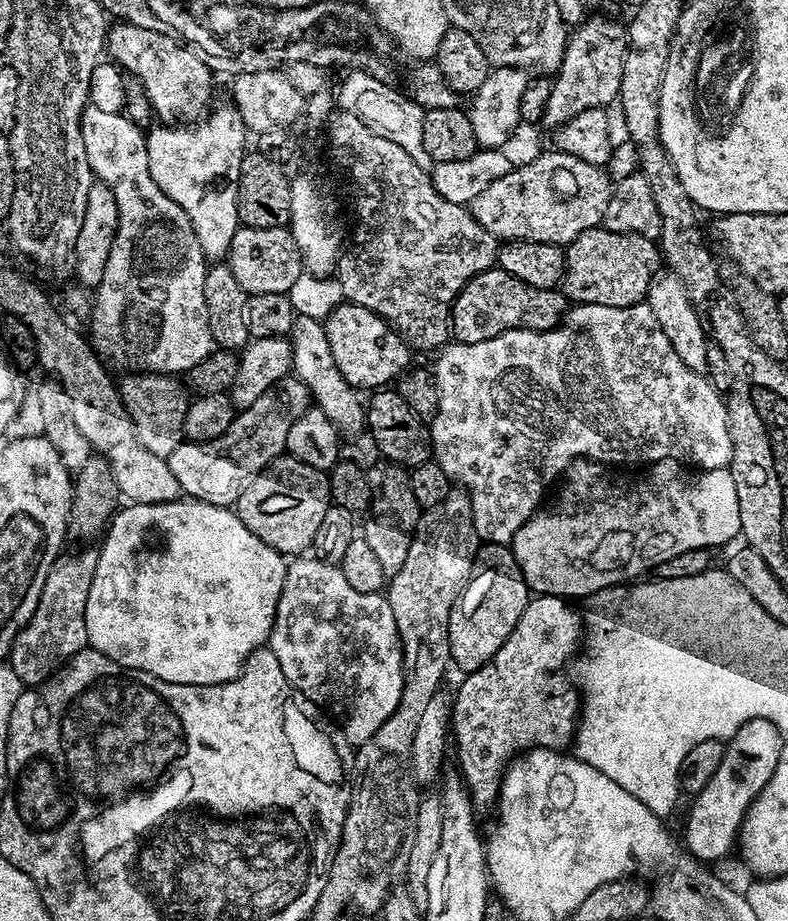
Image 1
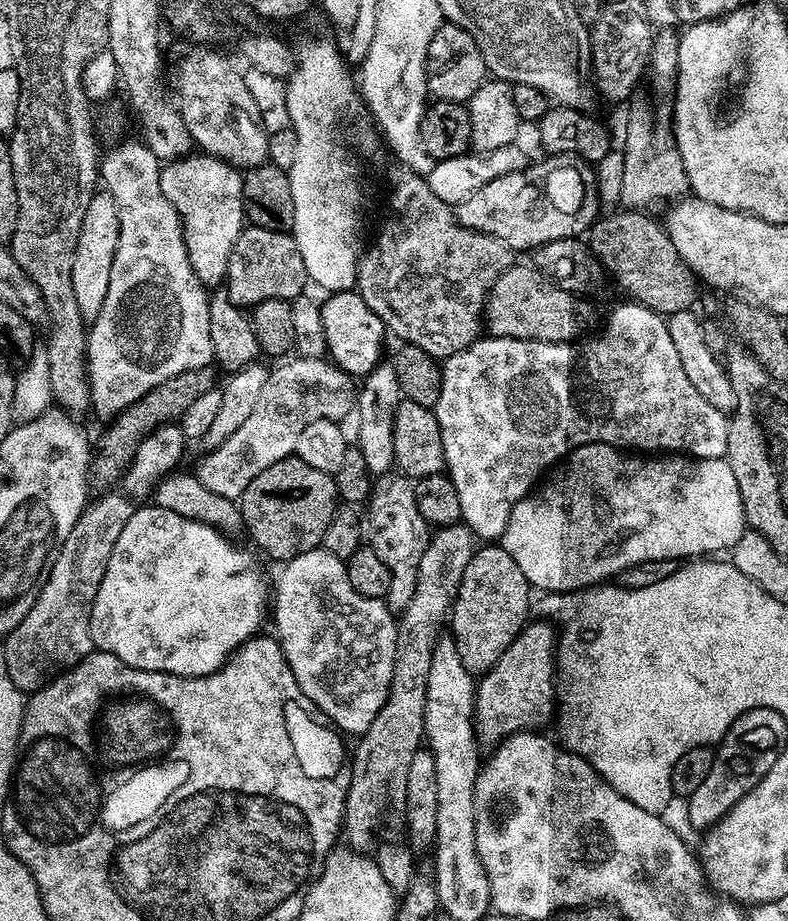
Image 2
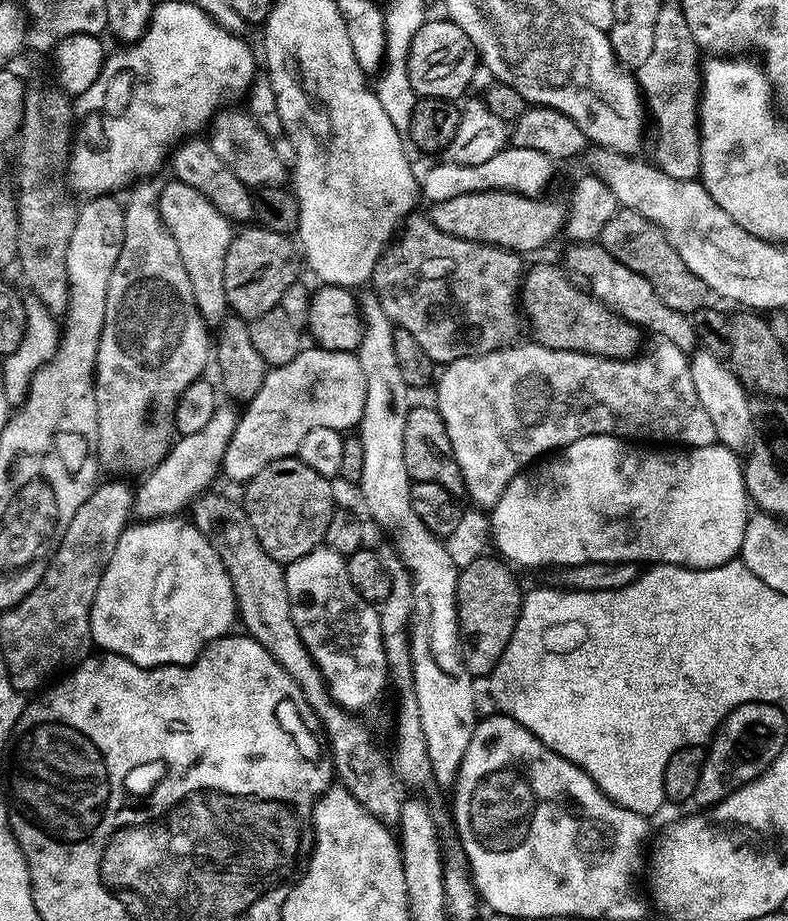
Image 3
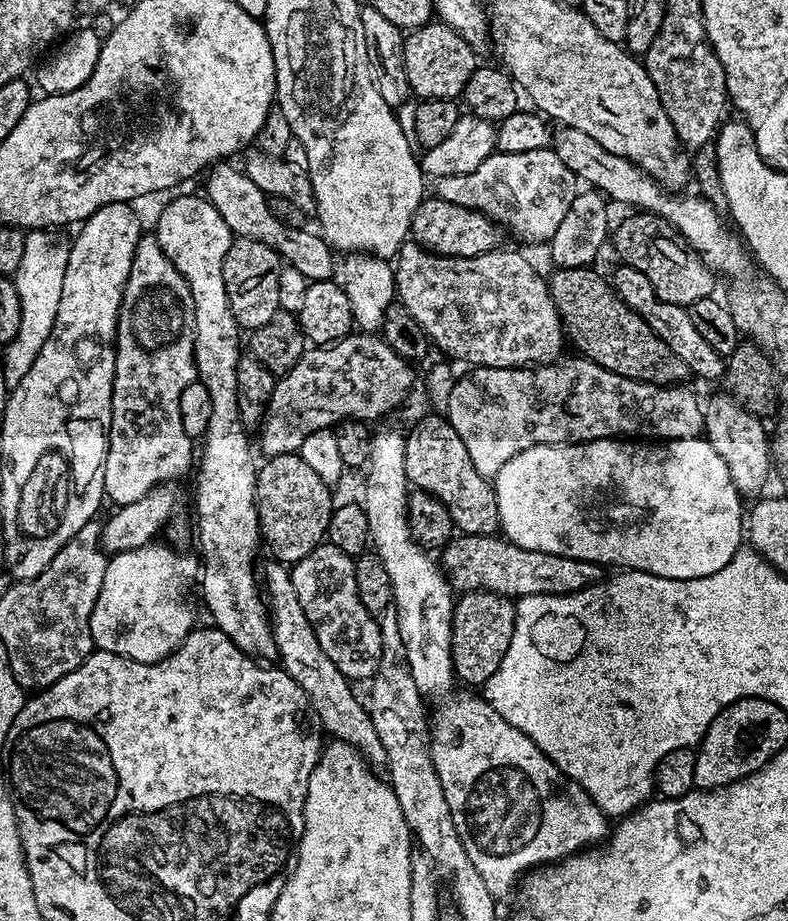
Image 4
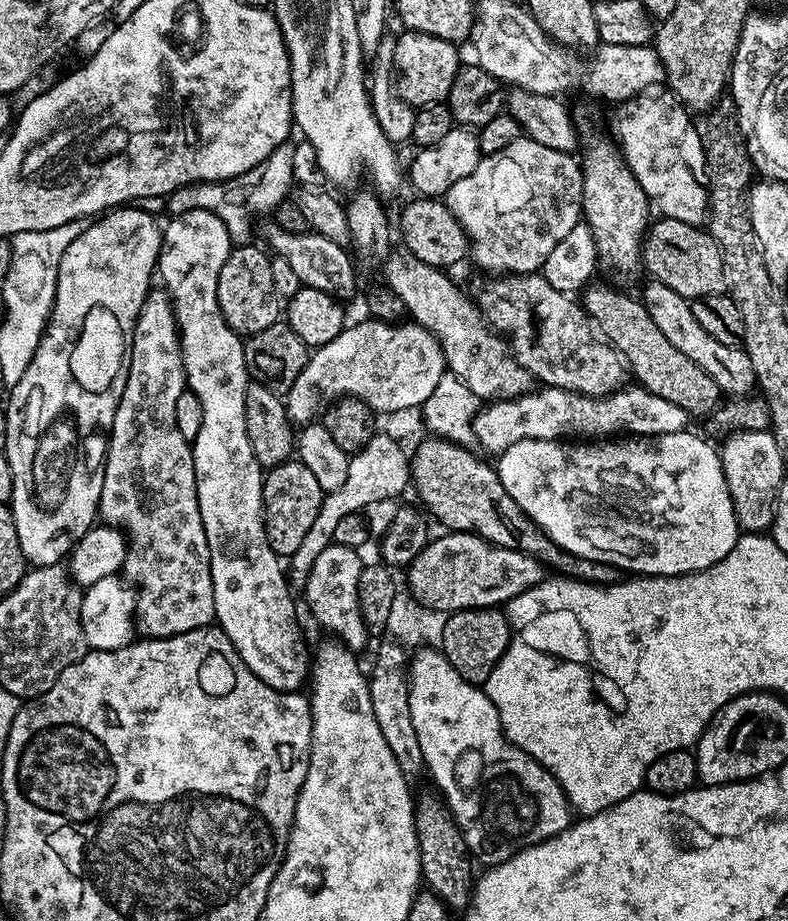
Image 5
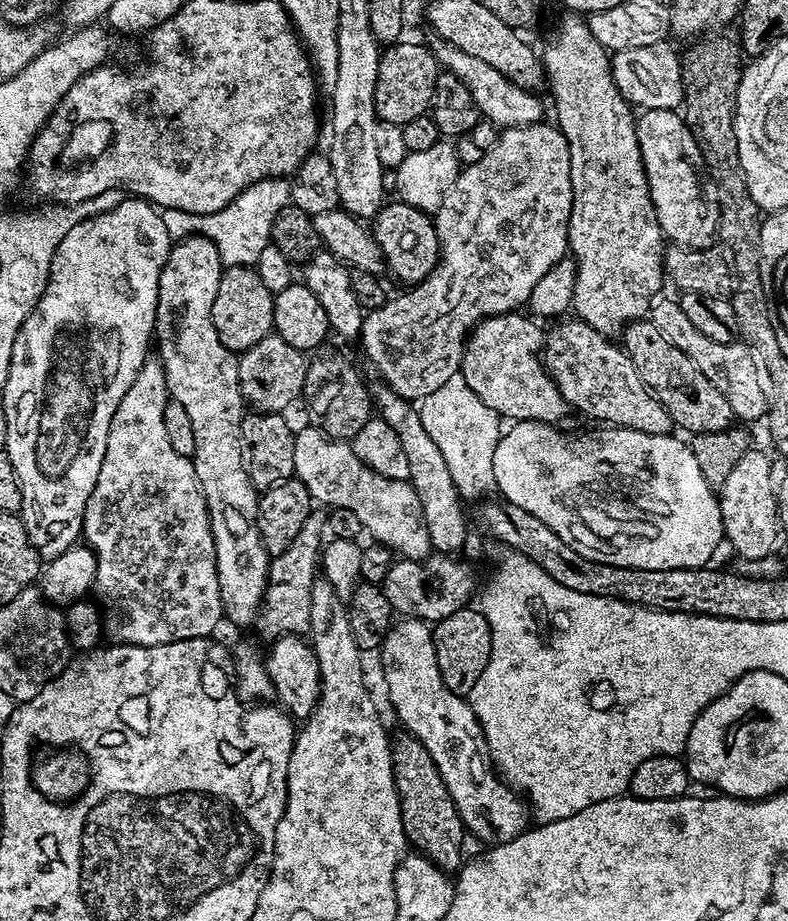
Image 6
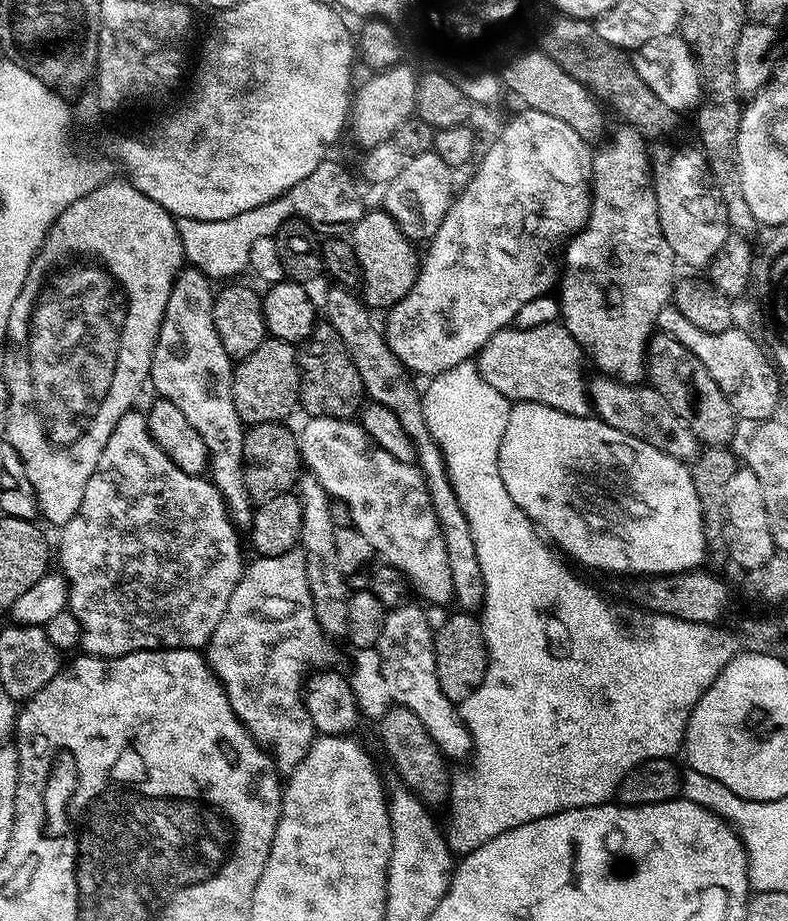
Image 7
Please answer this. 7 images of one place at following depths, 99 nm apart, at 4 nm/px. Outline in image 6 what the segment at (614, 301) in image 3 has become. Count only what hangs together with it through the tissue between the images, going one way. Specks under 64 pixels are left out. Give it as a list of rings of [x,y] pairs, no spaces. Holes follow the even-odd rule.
[[[657,299],[650,309],[652,324],[658,326],[658,330],[662,330],[662,334],[666,334],[666,338],[670,338],[670,342],[685,352],[696,363],[698,370],[702,370],[702,374],[706,374],[706,378],[720,388],[726,402],[730,402],[730,410],[737,421],[763,421],[768,415],[768,399],[762,386],[760,364],[752,349],[739,339],[734,342],[714,342],[714,338],[706,338],[706,334],[702,334],[702,330],[697,330],[694,322],[686,318],[679,299],[664,299]]]

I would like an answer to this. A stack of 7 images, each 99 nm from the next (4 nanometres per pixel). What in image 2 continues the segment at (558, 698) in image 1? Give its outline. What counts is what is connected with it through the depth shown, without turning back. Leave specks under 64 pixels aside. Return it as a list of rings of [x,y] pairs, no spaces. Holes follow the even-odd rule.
[[[533,619],[525,624],[524,629],[514,638],[514,642],[510,642],[506,654],[502,654],[502,658],[498,658],[498,662],[494,662],[494,666],[489,672],[485,672],[483,676],[479,677],[476,684],[474,723],[476,738],[481,745],[495,746],[516,732],[543,729],[543,724],[547,720],[549,723],[553,719],[558,708],[558,688],[554,683],[557,639],[557,629],[547,619]]]

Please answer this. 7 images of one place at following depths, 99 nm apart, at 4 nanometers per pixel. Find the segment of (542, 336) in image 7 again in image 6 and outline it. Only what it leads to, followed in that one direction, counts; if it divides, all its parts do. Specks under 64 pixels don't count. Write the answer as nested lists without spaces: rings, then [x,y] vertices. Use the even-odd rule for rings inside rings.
[[[519,311],[487,316],[467,337],[461,360],[460,375],[478,398],[509,421],[541,420],[559,423],[568,408],[555,380],[541,358],[546,341],[545,329],[540,329],[531,315]]]

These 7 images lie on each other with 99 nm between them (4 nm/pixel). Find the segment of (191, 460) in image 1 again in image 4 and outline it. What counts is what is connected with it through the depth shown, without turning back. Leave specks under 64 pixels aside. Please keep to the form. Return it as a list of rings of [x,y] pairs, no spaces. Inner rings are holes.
[[[349,334],[327,346],[312,346],[301,356],[289,372],[277,379],[264,409],[264,418],[258,425],[260,448],[265,457],[281,456],[287,452],[299,453],[302,442],[323,428],[331,429],[344,420],[373,422],[383,412],[396,408],[412,388],[412,368],[387,342],[376,334]]]

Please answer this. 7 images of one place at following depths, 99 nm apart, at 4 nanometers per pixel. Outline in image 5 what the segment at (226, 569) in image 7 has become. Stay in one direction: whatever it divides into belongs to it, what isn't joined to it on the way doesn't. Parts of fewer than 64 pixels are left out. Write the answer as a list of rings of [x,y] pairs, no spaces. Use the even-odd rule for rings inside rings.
[[[163,290],[149,291],[140,307],[140,313],[136,318],[136,325],[132,328],[130,347],[128,350],[128,377],[126,386],[122,390],[122,398],[116,407],[114,422],[107,433],[108,451],[104,458],[104,477],[102,478],[102,492],[100,494],[99,519],[105,525],[119,528],[127,537],[127,552],[125,554],[124,567],[122,569],[123,579],[133,585],[136,590],[136,615],[134,617],[135,627],[139,635],[144,638],[155,638],[157,636],[177,636],[186,634],[190,630],[207,628],[216,619],[214,610],[214,584],[210,578],[210,550],[206,542],[206,530],[202,526],[202,514],[198,510],[198,498],[196,497],[196,479],[194,478],[194,458],[192,457],[192,446],[189,441],[184,440],[177,430],[174,406],[176,399],[185,392],[186,381],[184,378],[184,367],[180,358],[180,331],[176,329],[176,317],[172,314],[172,302],[168,299],[167,292]]]

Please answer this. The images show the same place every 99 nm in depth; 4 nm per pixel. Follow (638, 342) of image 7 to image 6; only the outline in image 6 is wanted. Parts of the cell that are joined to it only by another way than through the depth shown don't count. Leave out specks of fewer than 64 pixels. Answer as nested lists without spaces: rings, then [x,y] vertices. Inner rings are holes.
[[[564,14],[560,20],[560,25],[556,28],[556,33],[548,40],[548,45],[542,48],[542,59],[544,62],[544,71],[546,73],[546,82],[552,86],[552,96],[556,99],[556,120],[560,132],[568,139],[568,149],[572,158],[572,217],[568,223],[568,247],[570,256],[576,261],[577,281],[574,282],[573,300],[571,311],[579,319],[584,320],[594,330],[598,330],[603,336],[616,338],[627,329],[628,325],[635,320],[645,319],[649,315],[654,301],[661,295],[660,287],[666,284],[666,273],[664,271],[664,253],[666,251],[666,241],[664,231],[660,228],[660,223],[654,210],[654,202],[650,198],[648,189],[648,179],[642,154],[640,153],[640,143],[636,133],[637,117],[634,115],[633,105],[618,90],[618,86],[612,77],[612,61],[607,48],[603,48],[594,38],[590,30],[587,19],[580,14]]]

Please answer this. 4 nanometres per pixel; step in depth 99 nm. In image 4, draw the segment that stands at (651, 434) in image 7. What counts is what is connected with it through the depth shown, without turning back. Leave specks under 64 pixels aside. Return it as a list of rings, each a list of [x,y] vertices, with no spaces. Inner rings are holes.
[[[406,242],[394,260],[394,271],[396,274],[396,295],[399,303],[404,304],[406,310],[414,316],[414,321],[418,322],[425,332],[429,341],[436,344],[453,361],[469,360],[469,365],[478,368],[527,368],[538,364],[550,364],[561,359],[564,344],[566,348],[566,329],[563,320],[560,319],[560,312],[556,308],[556,303],[552,301],[552,296],[548,292],[548,280],[540,277],[540,272],[523,256],[520,252],[504,252],[497,250],[478,254],[477,256],[443,256],[437,252],[430,252],[415,242]]]

